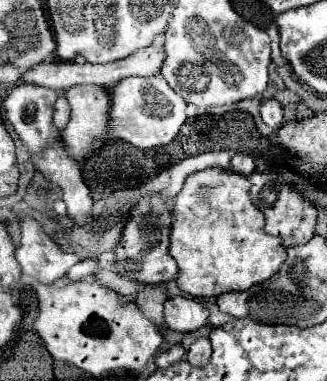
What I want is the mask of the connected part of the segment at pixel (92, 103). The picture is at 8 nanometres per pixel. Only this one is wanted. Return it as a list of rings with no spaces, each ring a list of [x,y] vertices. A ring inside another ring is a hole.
[[[86,85],[86,87],[72,87],[64,93],[68,103],[70,103],[70,119],[66,129],[62,131],[62,143],[68,151],[68,155],[82,163],[100,143],[102,135],[106,133],[106,125],[108,125],[108,111],[110,111],[110,105],[108,105],[108,97],[104,95],[104,89],[102,87],[94,87],[94,85]]]

